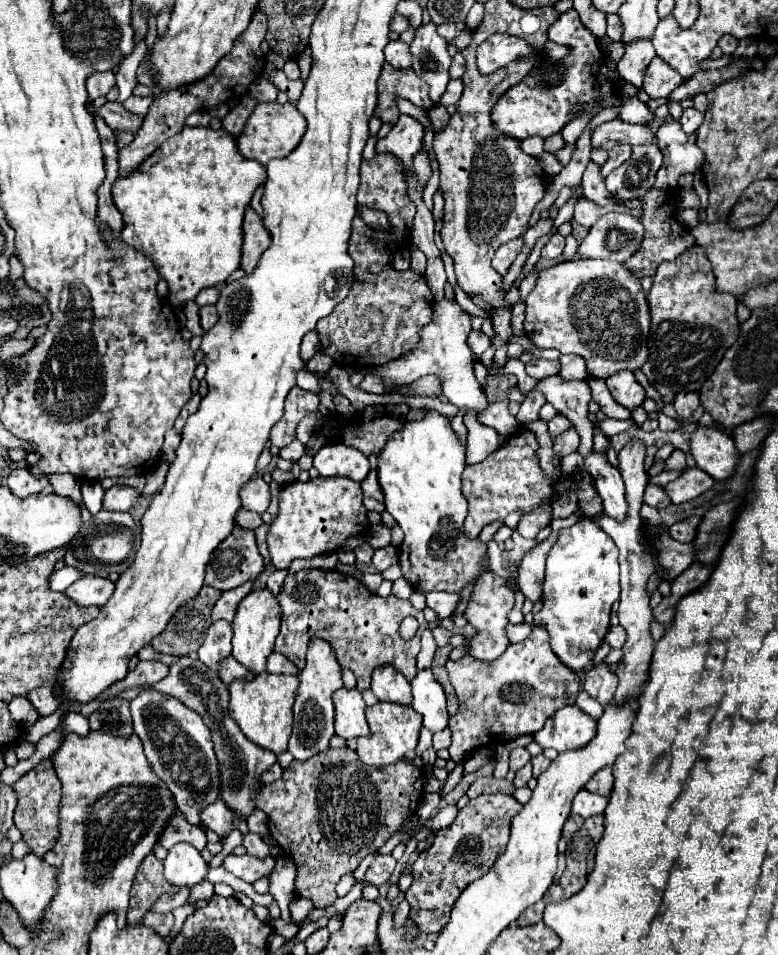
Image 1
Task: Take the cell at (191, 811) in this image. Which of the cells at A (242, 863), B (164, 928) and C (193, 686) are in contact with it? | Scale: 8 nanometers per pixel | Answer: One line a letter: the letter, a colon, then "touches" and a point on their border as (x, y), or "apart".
A: apart
B: apart
C: touches (204, 722)

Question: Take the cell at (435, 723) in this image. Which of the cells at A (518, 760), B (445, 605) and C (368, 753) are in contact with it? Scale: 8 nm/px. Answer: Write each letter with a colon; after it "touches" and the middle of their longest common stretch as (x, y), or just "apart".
A: apart
B: apart
C: touches (419, 713)

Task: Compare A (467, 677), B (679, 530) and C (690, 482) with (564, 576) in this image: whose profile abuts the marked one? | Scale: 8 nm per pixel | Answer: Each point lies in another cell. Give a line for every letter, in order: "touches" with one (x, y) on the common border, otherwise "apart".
A: touches (549, 646)
B: apart
C: apart

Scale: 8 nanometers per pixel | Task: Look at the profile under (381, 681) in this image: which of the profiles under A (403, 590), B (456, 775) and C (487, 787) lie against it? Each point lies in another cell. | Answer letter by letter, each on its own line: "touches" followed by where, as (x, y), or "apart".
A: apart
B: apart
C: apart

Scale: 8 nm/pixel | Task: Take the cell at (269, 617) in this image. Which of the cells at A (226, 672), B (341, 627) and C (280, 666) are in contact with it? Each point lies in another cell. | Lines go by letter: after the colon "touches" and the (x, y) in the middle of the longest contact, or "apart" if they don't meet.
A: touches (242, 664)
B: touches (280, 621)
C: touches (266, 659)

